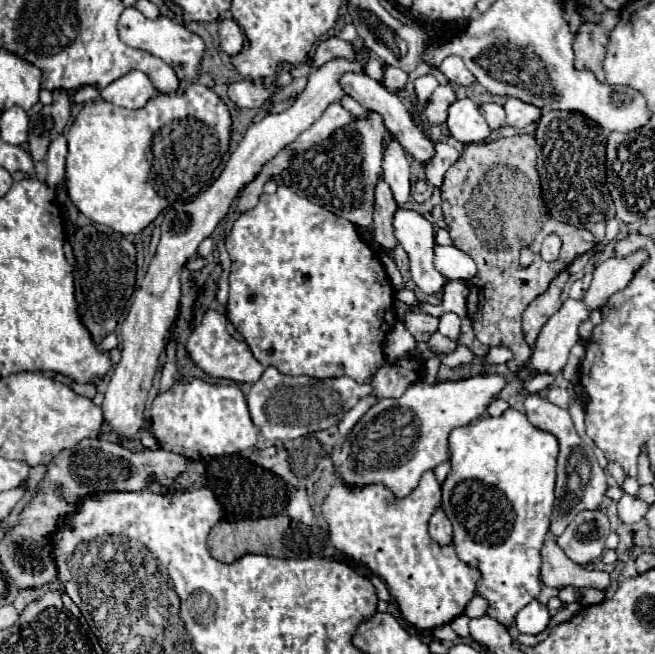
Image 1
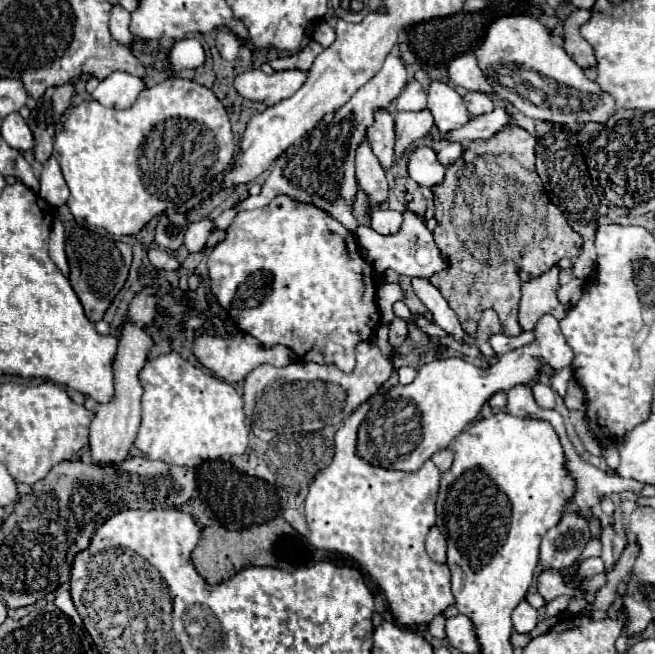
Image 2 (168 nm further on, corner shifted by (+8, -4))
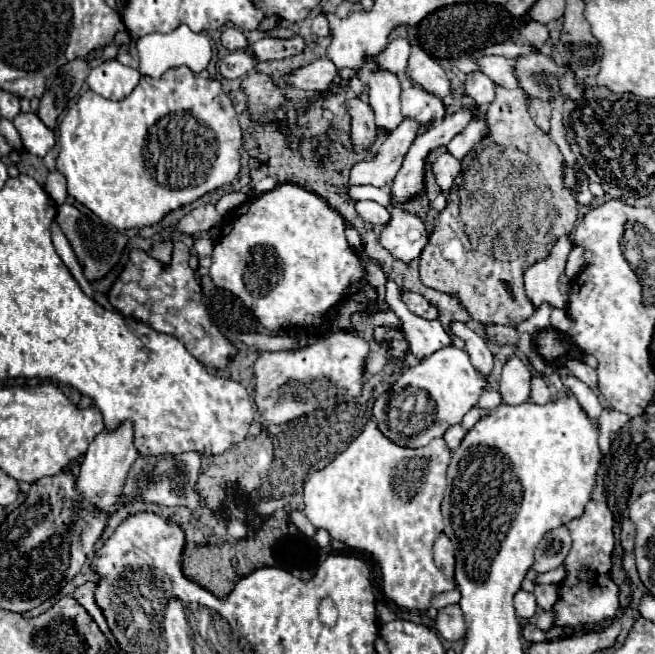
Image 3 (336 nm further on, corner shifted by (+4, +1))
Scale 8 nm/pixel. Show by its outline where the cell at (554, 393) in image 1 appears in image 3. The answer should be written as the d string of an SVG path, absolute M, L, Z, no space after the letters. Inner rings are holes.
M534 376L532 378L532 394L530 394L530 400L534 404L548 404L548 402L552 402L550 386L548 386L548 382L542 376Z

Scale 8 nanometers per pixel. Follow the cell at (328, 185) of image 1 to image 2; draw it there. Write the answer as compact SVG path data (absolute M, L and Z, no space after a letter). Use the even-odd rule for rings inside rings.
M390 53L382 65L382 69L362 87L358 89L346 105L342 105L332 123L326 127L320 127L320 123L310 129L304 137L300 137L290 149L286 149L272 167L270 177L262 185L262 193L256 197L246 197L240 203L234 205L234 209L256 209L268 205L274 197L278 195L288 195L296 201L310 203L328 215L332 215L336 221L340 221L348 231L356 231L358 221L352 213L352 203L356 195L356 177L354 177L354 155L358 143L366 137L368 127L374 121L374 109L378 107L388 107L392 99L400 95L404 85L408 83L408 73L406 73L406 63L402 61L400 55Z

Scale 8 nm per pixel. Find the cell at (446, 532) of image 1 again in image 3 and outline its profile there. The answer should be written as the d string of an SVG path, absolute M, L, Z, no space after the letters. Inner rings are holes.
M440 534L434 542L434 562L446 576L454 576L454 548L446 534Z

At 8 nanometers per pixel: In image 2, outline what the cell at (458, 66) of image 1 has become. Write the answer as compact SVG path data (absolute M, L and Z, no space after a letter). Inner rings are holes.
M472 53L456 57L448 65L448 79L454 85L460 85L460 87L464 87L468 91L484 91L488 95L494 95L494 89L486 81L486 75L478 67L478 59Z

